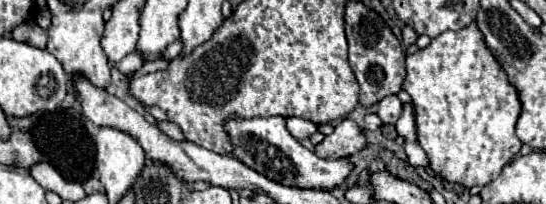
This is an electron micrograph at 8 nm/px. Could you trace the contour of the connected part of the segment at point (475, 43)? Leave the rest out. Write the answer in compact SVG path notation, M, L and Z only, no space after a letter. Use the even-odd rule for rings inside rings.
M469 24L459 32L445 32L431 40L431 44L413 56L407 56L407 78L403 90L411 94L419 144L427 152L429 166L435 174L449 182L463 184L465 188L477 184L485 186L493 182L501 168L519 152L521 140L515 136L515 124L521 114L521 102L517 90L509 84L495 56L483 42L479 28Z

